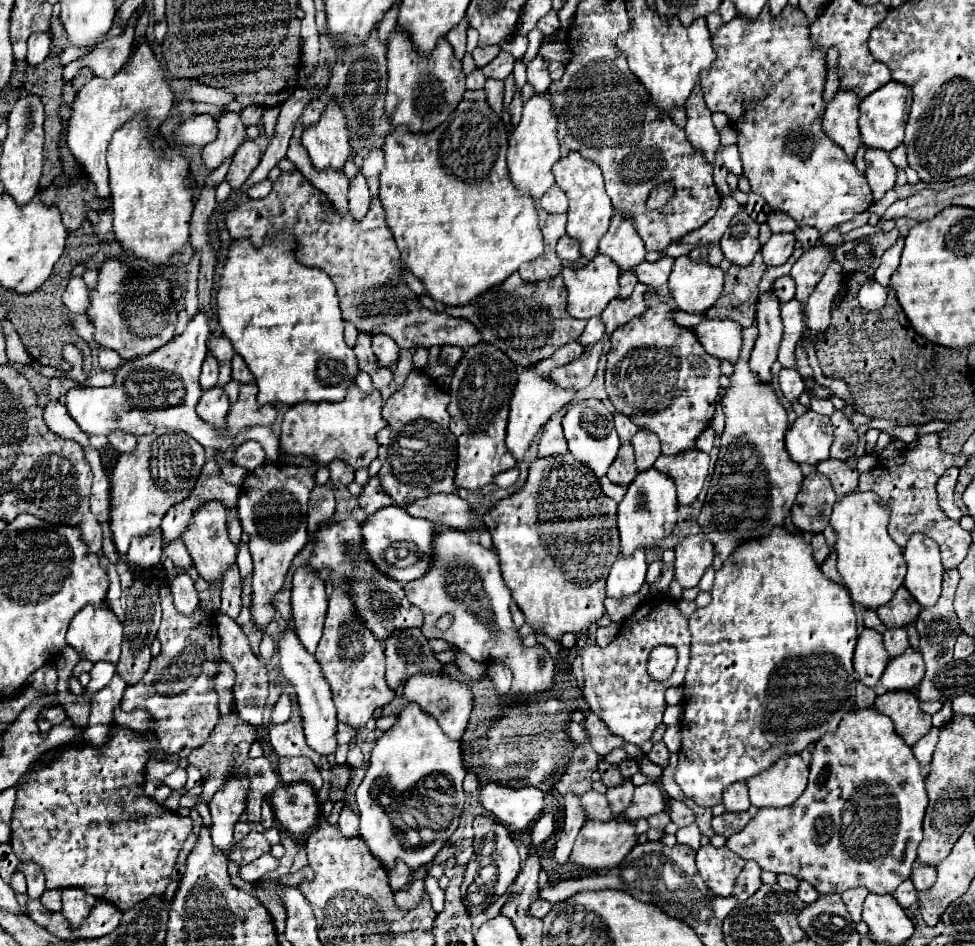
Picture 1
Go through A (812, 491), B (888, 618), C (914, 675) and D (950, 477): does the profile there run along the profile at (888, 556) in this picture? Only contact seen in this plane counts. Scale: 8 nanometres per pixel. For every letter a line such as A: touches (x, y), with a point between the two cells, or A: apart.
A: touches (831, 511)
B: touches (891, 597)
C: apart
D: apart

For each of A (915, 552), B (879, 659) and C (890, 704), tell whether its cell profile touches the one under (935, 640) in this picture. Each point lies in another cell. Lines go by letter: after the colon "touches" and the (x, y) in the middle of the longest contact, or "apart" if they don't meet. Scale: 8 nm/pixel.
A: touches (940, 592)
B: apart
C: touches (917, 696)

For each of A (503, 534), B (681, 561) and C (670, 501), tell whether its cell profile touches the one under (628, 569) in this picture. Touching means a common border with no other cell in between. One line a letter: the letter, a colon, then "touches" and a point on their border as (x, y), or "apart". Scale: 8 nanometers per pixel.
A: touches (608, 574)
B: apart
C: touches (632, 554)

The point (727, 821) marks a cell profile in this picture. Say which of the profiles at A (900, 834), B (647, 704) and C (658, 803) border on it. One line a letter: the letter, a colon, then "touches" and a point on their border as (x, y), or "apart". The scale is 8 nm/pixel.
A: touches (741, 829)
B: apart
C: apart

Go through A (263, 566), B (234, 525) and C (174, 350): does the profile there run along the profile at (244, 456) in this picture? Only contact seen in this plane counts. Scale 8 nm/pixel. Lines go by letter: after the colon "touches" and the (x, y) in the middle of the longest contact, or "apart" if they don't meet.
A: touches (257, 467)
B: apart
C: touches (248, 440)

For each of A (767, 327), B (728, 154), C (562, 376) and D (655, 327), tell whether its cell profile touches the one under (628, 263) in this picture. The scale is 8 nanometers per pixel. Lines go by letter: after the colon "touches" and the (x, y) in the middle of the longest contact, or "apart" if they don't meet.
A: apart
B: apart
C: apart
D: apart

